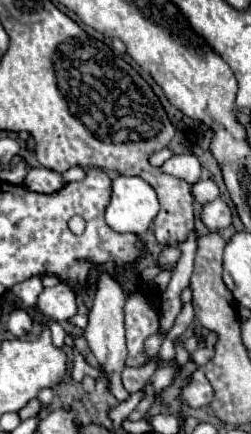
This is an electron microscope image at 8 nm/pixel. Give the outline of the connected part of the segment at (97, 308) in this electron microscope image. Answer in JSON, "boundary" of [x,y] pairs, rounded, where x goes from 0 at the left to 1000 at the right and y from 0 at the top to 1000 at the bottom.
{"boundary":[[[394,629],[378,647],[378,694],[371,712],[355,717],[355,749],[339,758],[339,776],[363,795],[371,818],[410,846],[410,859],[426,864],[426,892],[434,906],[458,919],[506,919],[514,906],[498,901],[482,882],[482,859],[498,850],[498,827],[506,827],[506,800],[498,800],[498,753],[490,753],[490,703],[506,694],[506,671],[498,661],[434,629]]]}

